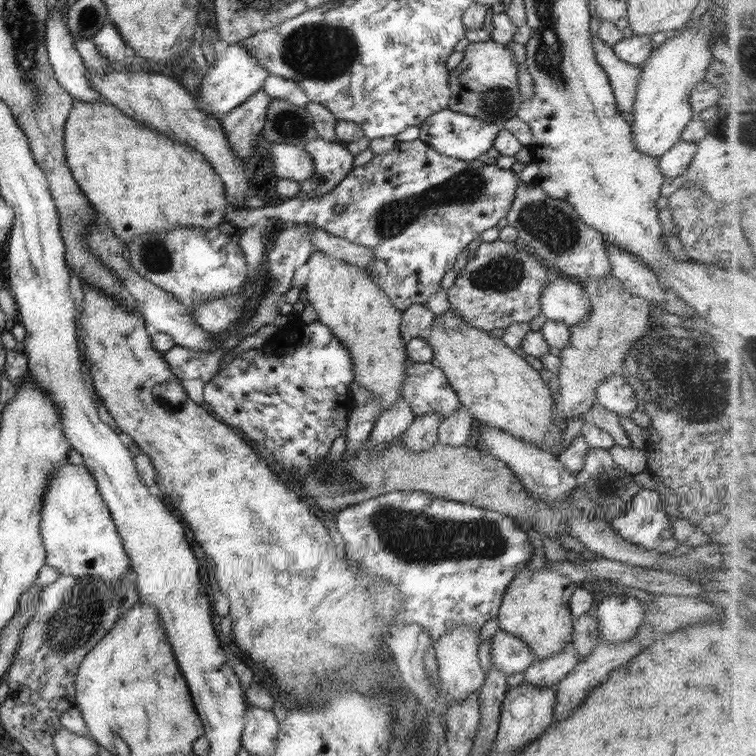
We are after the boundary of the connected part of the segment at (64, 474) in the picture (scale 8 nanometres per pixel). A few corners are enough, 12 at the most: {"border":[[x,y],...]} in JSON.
{"border":[[67,462],[42,499],[46,564],[100,576],[131,568],[96,479]]}

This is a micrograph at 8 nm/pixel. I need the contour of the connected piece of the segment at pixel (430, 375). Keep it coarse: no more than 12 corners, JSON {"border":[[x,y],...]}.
{"border":[[406,358],[401,396],[416,416],[462,407],[444,371]]}

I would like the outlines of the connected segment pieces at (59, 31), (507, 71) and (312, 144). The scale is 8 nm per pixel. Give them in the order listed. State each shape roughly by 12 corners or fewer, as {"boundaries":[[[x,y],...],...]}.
{"boundaries":[[[52,1],[45,24],[49,63],[78,102],[104,101],[87,75],[66,8]],[[469,43],[449,74],[449,109],[489,123],[516,116],[515,52]],[[318,137],[303,146],[314,175],[303,193],[324,196],[353,170],[342,142]]]}

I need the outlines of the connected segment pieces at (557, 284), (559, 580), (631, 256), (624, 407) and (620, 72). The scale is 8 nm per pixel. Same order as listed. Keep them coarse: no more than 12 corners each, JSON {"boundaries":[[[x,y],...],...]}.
{"boundaries":[[[553,273],[540,294],[547,319],[570,328],[589,315],[578,280]],[[550,567],[505,588],[499,628],[534,660],[573,642],[580,585]],[[612,243],[612,277],[630,294],[666,310],[657,274],[639,256]],[[622,374],[597,386],[597,406],[630,416],[639,401]],[[596,34],[596,60],[608,75],[620,112],[633,112],[642,69]]]}

